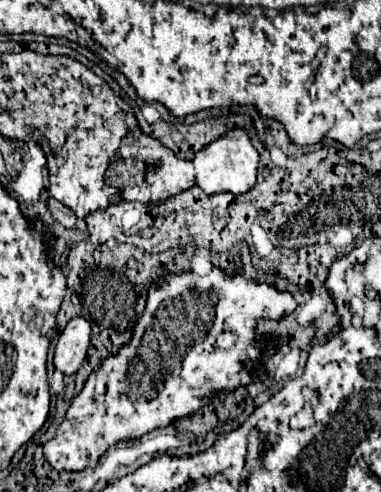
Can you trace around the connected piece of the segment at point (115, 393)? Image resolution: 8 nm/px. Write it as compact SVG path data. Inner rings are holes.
M214 268L214 272L210 274L210 276L206 276L206 278L200 278L200 276L196 276L196 274L192 274L192 272L188 272L188 274L182 274L182 276L164 276L162 278L162 286L160 288L150 288L150 292L148 292L148 302L146 302L146 310L144 310L144 314L140 316L140 320L138 320L138 324L134 326L134 336L132 336L132 342L128 344L128 346L124 346L116 356L110 356L110 358L106 358L102 364L100 364L100 368L96 368L92 374L90 374L90 378L86 380L86 386L82 388L82 392L74 398L74 402L72 402L72 406L68 408L68 412L66 412L66 418L64 418L64 422L58 426L58 432L56 432L56 436L50 440L50 442L46 442L44 444L44 458L50 462L50 466L52 468L56 468L56 470L84 470L84 468L88 468L88 466L92 466L94 462L98 462L98 458L112 446L112 444L116 444L116 442L120 442L120 440L128 440L128 438L140 438L140 436L144 436L146 432L150 432L150 430L154 430L154 428L160 428L160 426L168 426L168 424L172 424L176 418L182 418L182 416L188 416L188 414L192 414L192 412L196 412L202 404L206 404L208 400L210 400L210 396L214 394L214 392L218 392L218 390L222 390L222 388L228 388L228 390L234 390L234 388L238 388L238 386L242 386L242 384L250 384L252 382L252 374L250 372L246 372L244 370L244 366L242 366L242 362L244 362L244 358L248 356L248 358L252 358L252 360L256 360L256 356L258 356L258 350L252 346L252 342L256 340L256 336L254 336L254 330L256 330L256 320L258 318L270 318L270 320L278 320L278 318L282 318L284 314L290 314L292 310L296 308L296 300L294 300L294 296L292 294L284 294L284 292L278 292L276 288L272 288L272 286L268 286L268 284L258 284L258 282L252 282L252 280L246 280L244 276L240 276L240 274L236 274L236 276L230 276L230 278L226 278L220 270L216 270ZM180 292L202 292L202 294L196 294L196 296L188 296L186 298L186 302L184 300L178 300L178 302L164 302L160 308L158 308L158 312L156 312L156 304L160 304L160 300L168 300L168 296L180 296ZM186 346L192 346L192 348L188 348L188 352L184 352L184 356L182 358L172 358L170 354L172 352L178 352L178 350L186 350ZM132 356L136 356L136 360L130 364L130 370L128 370L128 378L130 378L130 396L134 398L130 398L128 396L128 382L124 380L124 368L128 368L128 360L132 360ZM162 358L164 358L164 362L170 366L170 370L176 370L176 366L178 366L178 362L180 362L180 372L176 372L176 376L168 376L168 380L164 380L164 388L160 388L160 396L156 396L156 362L162 362Z

